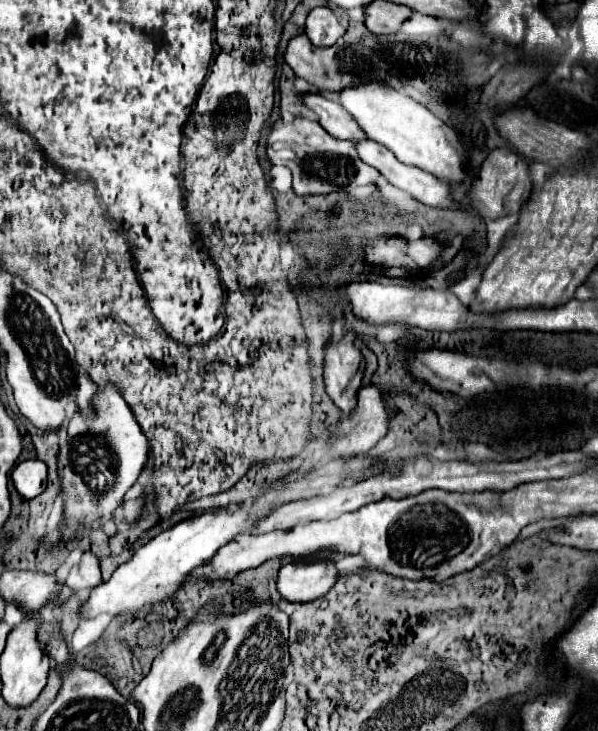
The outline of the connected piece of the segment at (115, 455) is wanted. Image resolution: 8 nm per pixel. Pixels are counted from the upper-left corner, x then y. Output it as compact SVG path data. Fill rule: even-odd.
M107 385L103 391L97 391L93 397L95 419L87 421L75 413L67 429L67 445L59 451L59 477L61 491L65 495L65 529L63 537L73 537L75 527L69 527L69 519L77 521L95 521L105 513L115 511L127 489L137 481L145 461L147 461L147 439L135 421L131 409L117 393L117 389ZM79 473L91 473L91 483L87 483Z

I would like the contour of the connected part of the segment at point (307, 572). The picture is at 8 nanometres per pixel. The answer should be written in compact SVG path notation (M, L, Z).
M293 561L279 569L277 591L289 603L307 603L325 595L337 577L333 561Z

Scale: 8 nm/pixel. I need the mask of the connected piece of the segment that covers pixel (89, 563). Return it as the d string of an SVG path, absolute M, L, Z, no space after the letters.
M85 551L83 557L81 557L81 561L71 567L71 571L69 571L65 583L67 583L73 591L89 589L89 587L99 585L99 583L101 583L99 559L97 559L91 551Z

